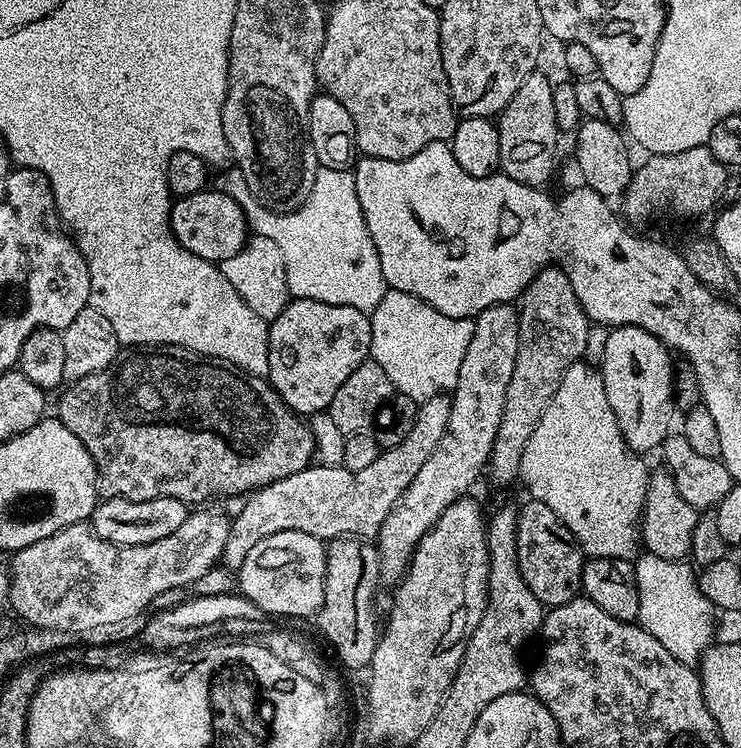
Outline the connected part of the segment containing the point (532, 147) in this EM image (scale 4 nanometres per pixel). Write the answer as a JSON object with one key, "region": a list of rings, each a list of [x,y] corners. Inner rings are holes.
{"region":[[[543,71],[531,72],[518,86],[518,94],[499,113],[498,146],[500,147],[499,171],[522,182],[531,188],[543,189],[544,183],[552,176],[556,168],[556,139],[562,136],[560,128],[554,122],[554,84],[542,74]]]}

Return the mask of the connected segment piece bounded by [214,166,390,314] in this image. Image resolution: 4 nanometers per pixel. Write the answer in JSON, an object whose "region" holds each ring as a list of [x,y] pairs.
{"region":[[[229,168],[229,172],[222,173],[217,180],[215,177],[215,191],[224,192],[230,198],[234,198],[234,202],[242,206],[249,229],[255,234],[267,236],[282,250],[286,285],[292,298],[330,302],[330,306],[354,306],[354,310],[362,310],[369,314],[376,309],[390,289],[384,280],[382,266],[378,262],[378,250],[374,246],[374,238],[370,238],[362,206],[358,206],[356,177],[351,171],[320,168],[314,178],[314,190],[310,190],[310,198],[306,198],[302,206],[298,206],[293,212],[275,212],[256,200],[256,195],[250,190],[240,168]]]}

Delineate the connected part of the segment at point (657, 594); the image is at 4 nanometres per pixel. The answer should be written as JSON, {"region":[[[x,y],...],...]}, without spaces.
{"region":[[[644,552],[634,560],[638,582],[638,614],[640,627],[662,642],[662,647],[674,654],[678,662],[699,665],[704,651],[715,641],[718,609],[700,593],[697,573],[684,560],[658,558],[658,554]]]}

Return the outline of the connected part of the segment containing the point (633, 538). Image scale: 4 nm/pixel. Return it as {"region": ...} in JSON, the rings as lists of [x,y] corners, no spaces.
{"region":[[[579,360],[563,375],[546,413],[538,418],[538,427],[531,434],[530,441],[526,442],[526,450],[522,454],[519,479],[529,491],[531,499],[544,502],[554,510],[559,520],[575,534],[581,551],[589,559],[604,557],[625,561],[638,550],[637,530],[650,475],[649,465],[646,466],[643,460],[643,457],[632,452],[621,434],[599,369]]]}

